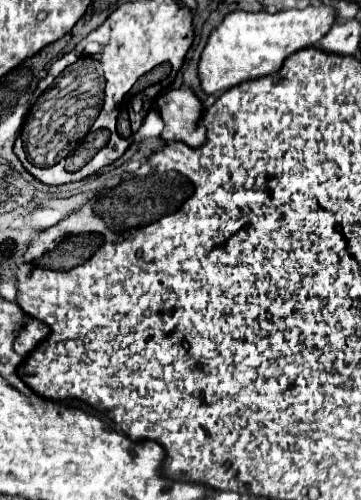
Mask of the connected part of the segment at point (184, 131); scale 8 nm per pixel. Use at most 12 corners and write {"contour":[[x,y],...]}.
{"contour":[[192,90],[166,92],[160,138],[202,146],[204,106]]}

